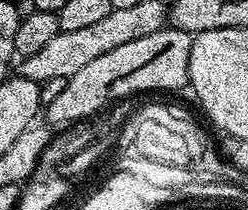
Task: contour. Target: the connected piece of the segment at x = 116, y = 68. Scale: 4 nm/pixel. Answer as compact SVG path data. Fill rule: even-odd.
M165 28L142 36L142 40L130 40L111 52L98 56L74 76L68 78L66 88L48 105L47 125L52 128L65 128L73 124L84 124L109 109L113 104L131 99L131 94L144 94L147 90L180 90L188 86L190 72L190 48L193 35L185 30Z

